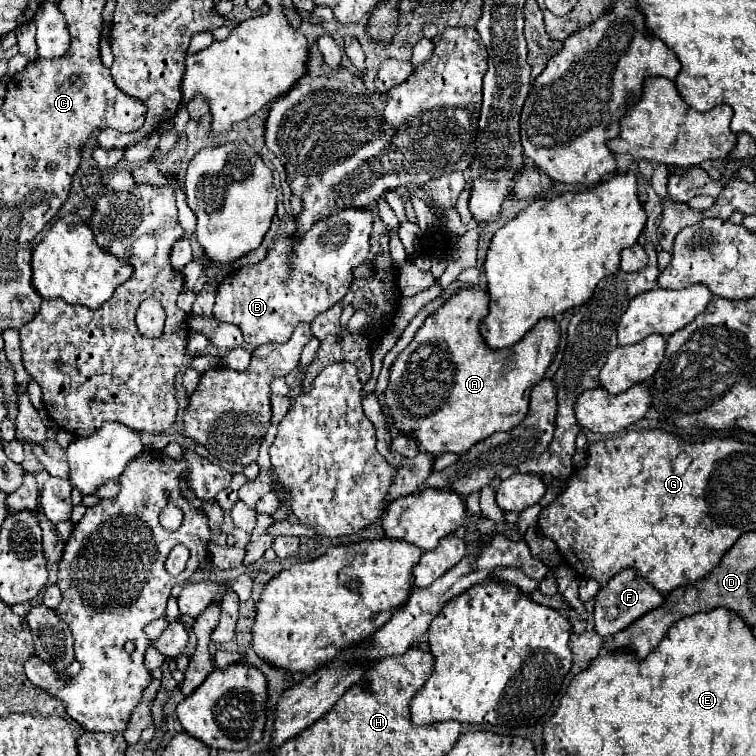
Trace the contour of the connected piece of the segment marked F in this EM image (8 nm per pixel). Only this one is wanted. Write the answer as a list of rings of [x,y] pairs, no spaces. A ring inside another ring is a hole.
[[[624,570],[624,574],[616,574],[616,578],[612,578],[612,582],[606,584],[606,590],[608,594],[604,594],[602,588],[594,598],[594,622],[596,622],[594,630],[604,638],[614,636],[616,632],[630,626],[634,620],[642,618],[648,610],[660,608],[664,602],[664,596],[658,590],[654,590],[644,578],[636,576],[634,570]]]

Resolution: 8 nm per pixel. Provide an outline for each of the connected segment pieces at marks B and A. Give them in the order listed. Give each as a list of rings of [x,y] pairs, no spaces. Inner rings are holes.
[[[350,208],[316,222],[298,238],[290,234],[278,236],[274,248],[260,264],[226,276],[216,290],[212,316],[218,322],[236,324],[244,334],[244,342],[252,348],[268,342],[288,342],[300,322],[312,322],[344,298],[354,280],[354,268],[368,258],[370,232],[372,212]]]
[[[460,288],[442,308],[430,314],[418,328],[414,340],[400,352],[390,368],[390,382],[384,392],[394,428],[414,436],[420,452],[428,454],[466,454],[476,442],[518,426],[528,414],[530,390],[542,380],[546,368],[554,360],[560,342],[560,328],[554,320],[540,320],[524,340],[512,348],[492,350],[480,336],[480,322],[488,312],[488,292],[482,288]]]

